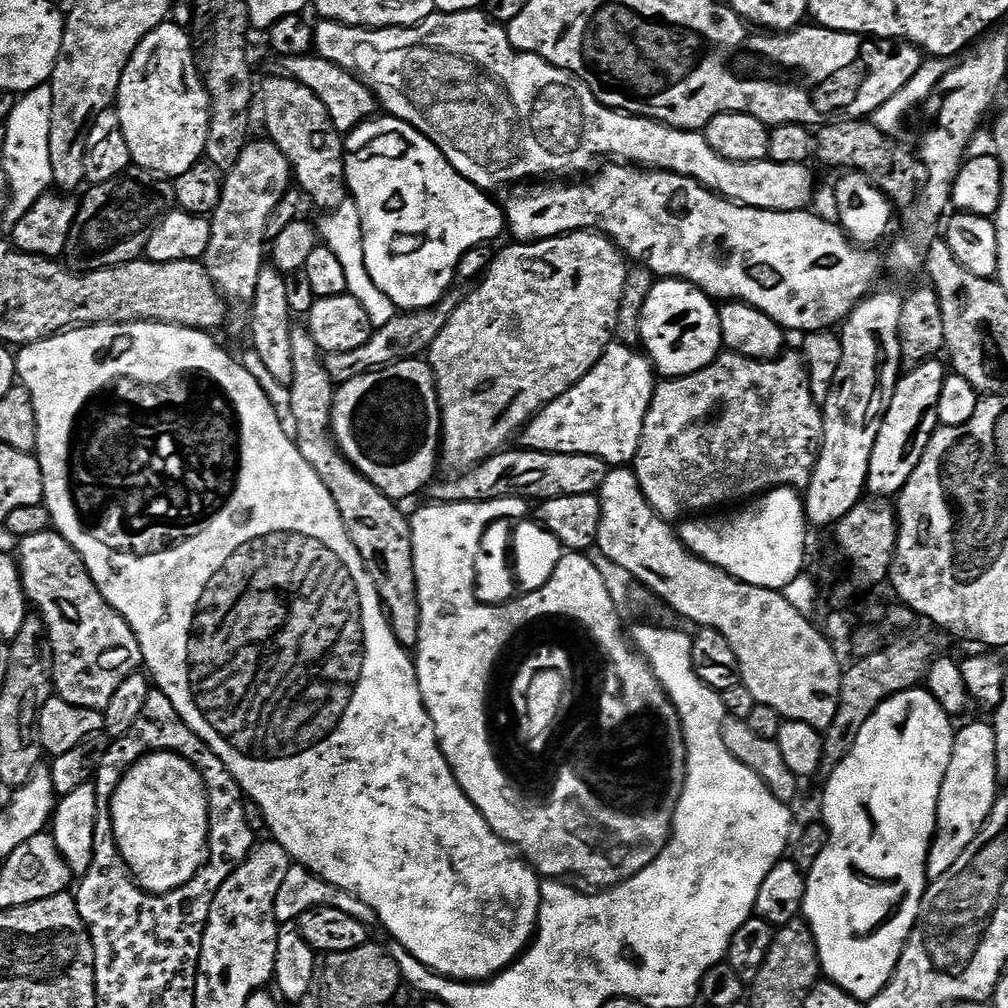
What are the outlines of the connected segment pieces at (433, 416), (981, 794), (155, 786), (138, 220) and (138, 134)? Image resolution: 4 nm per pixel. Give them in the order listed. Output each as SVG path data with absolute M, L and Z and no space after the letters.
M409 358L407 360L398 360L395 364L387 364L384 368L378 368L374 372L367 372L350 382L339 385L336 388L336 397L332 403L332 434L336 445L340 448L341 454L346 457L350 463L362 473L382 494L386 494L391 500L403 502L407 496L416 496L420 491L427 489L433 483L436 468L438 472L438 457L440 451L440 403L436 393L436 375L432 373L432 367L429 366L427 359Z
M987 723L968 724L957 731L954 742L954 754L950 754L950 766L946 770L946 778L940 787L938 810L936 811L936 835L928 851L929 881L942 878L958 858L962 858L962 850L978 838L984 823L992 816L992 807L996 805L998 781L996 779L996 763L994 762L994 746L990 743L990 728Z
M173 752L148 753L148 755L142 757L142 759L124 775L122 782L116 788L116 792L110 797L110 804L112 804L112 812L110 811L112 835L116 838L118 850L124 855L126 866L132 871L132 877L135 878L137 884L139 884L145 892L153 894L173 892L182 886L186 886L186 882L190 882L190 878L194 878L198 874L198 870L203 866L204 861L208 859L208 792L204 789L200 771L198 771L189 760Z
M131 175L116 176L101 184L91 185L84 200L79 201L77 217L74 218L69 240L66 242L62 260L69 269L93 272L103 268L122 266L144 256L150 234L162 226L164 217L174 210L176 190L171 183L164 182L160 196L148 184L131 180Z
M165 22L159 24L150 34L146 34L146 38L140 43L138 50L134 50L134 54L122 74L114 105L114 111L118 114L120 125L122 126L122 134L126 134L126 146L132 155L132 164L135 167L140 167L144 172L157 172L158 175L164 176L160 178L181 176L182 174L186 174L186 170L190 170L194 165L201 163L202 157L204 156L204 147L206 146L208 123L212 117L212 104L208 101L208 91L204 88L204 77L201 69L199 67L196 69L196 52L192 49L191 38L184 32L187 31L181 25L175 22Z

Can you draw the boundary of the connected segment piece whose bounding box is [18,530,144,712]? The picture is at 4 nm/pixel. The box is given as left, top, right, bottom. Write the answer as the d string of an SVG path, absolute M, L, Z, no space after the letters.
M54 530L23 537L19 541L20 580L29 605L38 609L48 632L52 651L52 683L55 695L74 706L103 712L126 678L137 675L144 663L134 630L102 598L82 558Z

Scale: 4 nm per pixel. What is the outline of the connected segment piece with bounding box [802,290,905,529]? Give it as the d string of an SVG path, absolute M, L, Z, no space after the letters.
M873 291L853 308L848 319L843 321L838 335L842 342L842 362L832 379L832 389L822 401L824 414L824 437L820 443L820 457L806 491L803 493L804 515L811 527L831 529L854 506L859 504L866 492L870 454L874 454L874 442L878 442L878 430L886 410L892 401L896 382L902 375L900 355L900 319L905 297L896 292Z

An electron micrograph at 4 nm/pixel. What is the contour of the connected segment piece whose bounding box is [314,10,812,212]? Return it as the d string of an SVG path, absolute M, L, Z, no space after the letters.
M483 11L433 14L414 28L352 28L349 24L339 24L337 20L325 19L321 19L319 23L320 25L317 23L314 28L315 55L326 62L334 62L334 66L342 66L342 70L346 70L351 76L357 76L372 91L379 107L387 115L397 116L399 120L414 126L426 138L430 138L430 142L434 142L434 146L438 146L438 150L442 150L442 154L450 162L450 166L454 166L454 170L458 170L458 174L462 174L462 178L466 178L471 184L479 188L485 190L504 188L507 184L516 184L519 180L532 180L535 176L544 176L540 178L568 178L571 177L568 176L571 172L589 171L588 173L591 173L597 167L596 160L601 159L600 161L603 161L607 158L612 162L623 162L662 172L682 174L686 178L697 180L709 192L715 192L716 195L723 196L725 200L745 204L747 208L761 208L771 212L799 212L811 205L808 204L812 200L811 167L802 164L776 164L770 159L759 160L758 162L734 162L722 158L722 154L714 151L710 146L710 142L706 142L703 131L684 132L681 128L671 128L665 124L659 124L657 120L647 120L644 116L629 116L627 112L615 112L614 109L598 102L598 98L594 98L590 86L583 84L574 74L546 62L541 56L518 52L510 42L507 27L496 23L491 16Z

